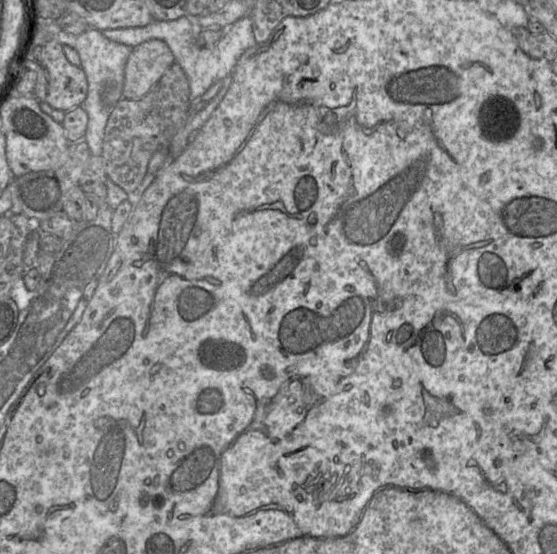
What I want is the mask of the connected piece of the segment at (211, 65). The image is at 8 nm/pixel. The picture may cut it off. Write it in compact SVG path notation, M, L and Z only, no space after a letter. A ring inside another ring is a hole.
M244 16L232 24L229 33L222 36L212 48L200 48L196 39L202 28L197 24L197 18L180 17L171 21L152 21L144 27L109 29L101 32L107 39L129 47L136 47L149 40L161 40L166 43L173 53L175 63L182 68L188 79L190 100L193 102L202 97L214 83L231 74L241 55L257 44L251 19Z

